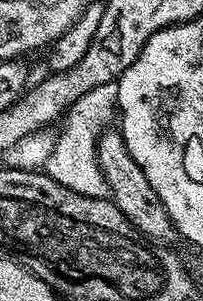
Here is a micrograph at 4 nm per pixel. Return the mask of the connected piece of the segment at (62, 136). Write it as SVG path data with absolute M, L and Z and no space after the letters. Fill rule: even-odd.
M118 82L97 85L97 89L89 89L85 97L81 97L73 104L65 116L67 124L63 132L58 132L55 148L45 164L46 174L53 177L65 189L73 189L73 193L81 193L85 197L104 198L107 195L105 177L97 161L97 141L103 134L107 123L117 115L117 98L119 96ZM107 123L107 124L106 124Z

